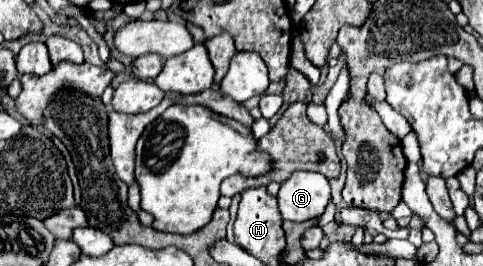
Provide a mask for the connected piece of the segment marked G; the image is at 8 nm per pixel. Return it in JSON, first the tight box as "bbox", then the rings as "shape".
{"bbox":[277,172,331,220],"shape":[[[293,172],[293,176],[281,184],[277,200],[283,220],[313,220],[325,212],[331,200],[329,180],[319,172]]]}

